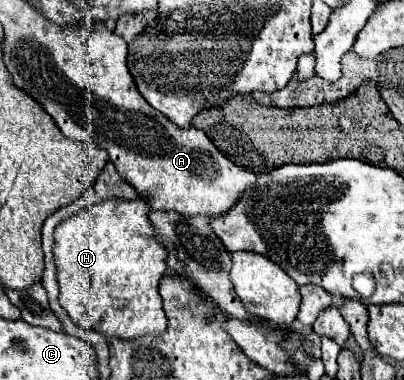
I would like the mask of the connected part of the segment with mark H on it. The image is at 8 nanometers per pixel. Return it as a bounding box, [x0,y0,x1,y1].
[53,197,167,341]

